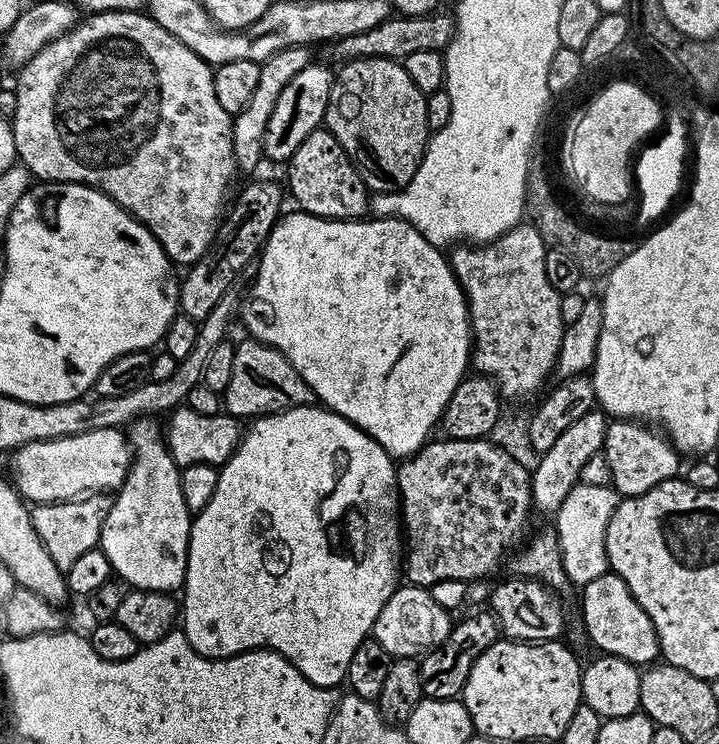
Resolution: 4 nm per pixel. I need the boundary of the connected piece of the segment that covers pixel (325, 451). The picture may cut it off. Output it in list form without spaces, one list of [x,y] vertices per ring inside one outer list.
[[[323,406],[291,408],[285,412],[275,412],[269,416],[253,419],[249,424],[252,425],[249,428],[247,425],[240,445],[236,447],[236,453],[219,469],[220,477],[218,478],[218,487],[214,490],[214,498],[210,498],[210,503],[206,505],[206,510],[195,513],[192,521],[192,529],[188,535],[188,569],[184,575],[184,587],[182,589],[182,595],[184,595],[184,600],[182,596],[182,631],[184,637],[190,642],[192,649],[198,654],[207,656],[210,660],[223,660],[226,656],[237,656],[243,652],[255,652],[257,650],[277,652],[279,656],[286,658],[294,665],[305,678],[310,682],[314,682],[314,686],[336,688],[345,683],[348,667],[350,666],[350,657],[353,656],[354,650],[358,650],[358,646],[362,641],[369,639],[374,626],[374,618],[378,618],[379,612],[382,611],[382,606],[386,606],[386,602],[390,602],[390,598],[402,584],[402,521],[400,492],[396,489],[397,465],[394,463],[393,457],[388,455],[387,450],[378,441],[370,438],[363,430],[358,426],[354,426],[346,418],[342,418],[336,412],[328,411]]]

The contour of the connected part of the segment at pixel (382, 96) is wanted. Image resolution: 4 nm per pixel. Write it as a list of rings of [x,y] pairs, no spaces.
[[[358,58],[339,65],[324,111],[323,127],[346,150],[369,193],[399,192],[418,170],[428,148],[428,97],[414,86],[403,63],[386,58]]]

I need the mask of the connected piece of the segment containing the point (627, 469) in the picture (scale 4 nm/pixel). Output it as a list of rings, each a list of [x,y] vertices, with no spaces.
[[[619,418],[609,423],[602,451],[609,467],[611,487],[621,497],[646,494],[646,490],[654,490],[654,486],[673,479],[679,473],[676,471],[679,470],[682,460],[681,453],[673,448],[671,440],[659,431],[653,430],[644,422]]]

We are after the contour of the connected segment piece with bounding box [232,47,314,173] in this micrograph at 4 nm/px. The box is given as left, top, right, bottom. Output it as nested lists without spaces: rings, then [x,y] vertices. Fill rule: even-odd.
[[[307,47],[278,50],[274,58],[266,58],[266,62],[260,65],[258,86],[254,89],[248,105],[232,122],[236,167],[241,173],[254,171],[259,166],[260,160],[265,159],[264,139],[266,138],[266,126],[270,122],[270,114],[274,114],[274,106],[278,106],[278,97],[282,95],[282,90],[286,90],[286,86],[290,86],[290,81],[298,74],[302,74],[302,70],[306,70],[308,64],[313,63],[314,56],[308,52],[311,51]]]

